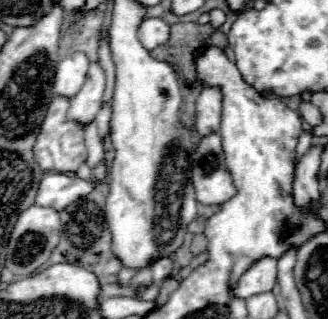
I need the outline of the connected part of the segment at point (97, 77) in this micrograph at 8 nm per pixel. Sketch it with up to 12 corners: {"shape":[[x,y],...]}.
{"shape":[[92,62],[68,116],[88,124],[102,106],[104,70]]}

